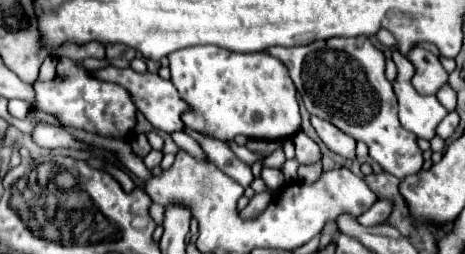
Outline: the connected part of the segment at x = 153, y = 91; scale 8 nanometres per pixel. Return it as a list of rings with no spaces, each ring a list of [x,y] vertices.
[[[102,68],[102,70],[94,70],[94,76],[98,76],[98,80],[106,80],[106,82],[112,82],[112,84],[118,84],[122,88],[126,88],[126,92],[130,94],[130,100],[134,102],[136,110],[142,112],[146,116],[146,120],[158,128],[158,130],[164,130],[164,132],[176,132],[176,130],[182,130],[184,124],[180,120],[186,104],[182,104],[182,100],[178,98],[178,92],[174,88],[174,84],[170,80],[162,80],[158,74],[150,74],[150,72],[144,72],[144,74],[138,74],[130,68]]]

